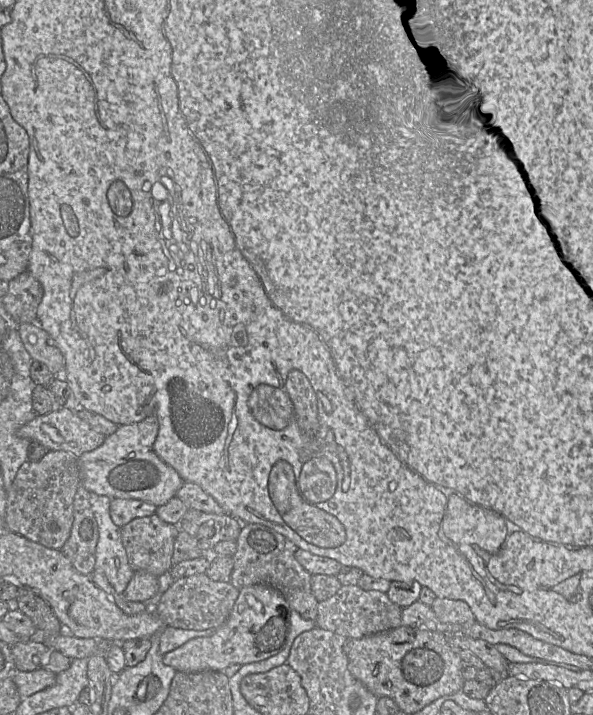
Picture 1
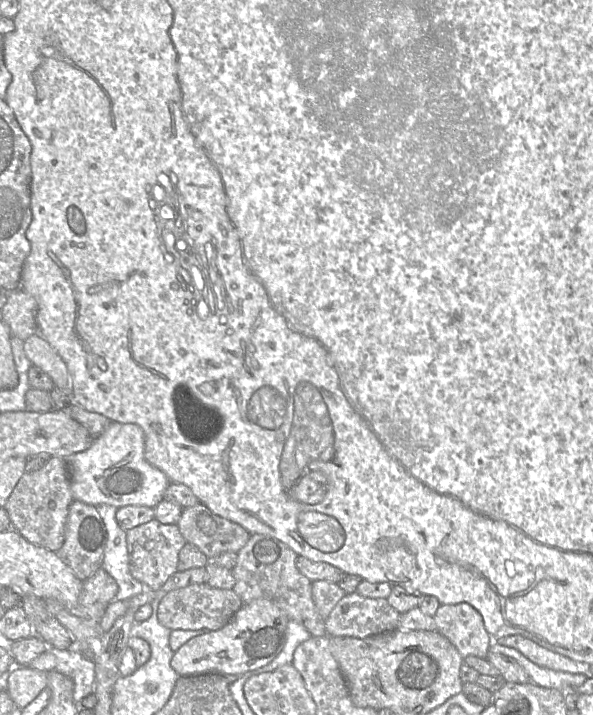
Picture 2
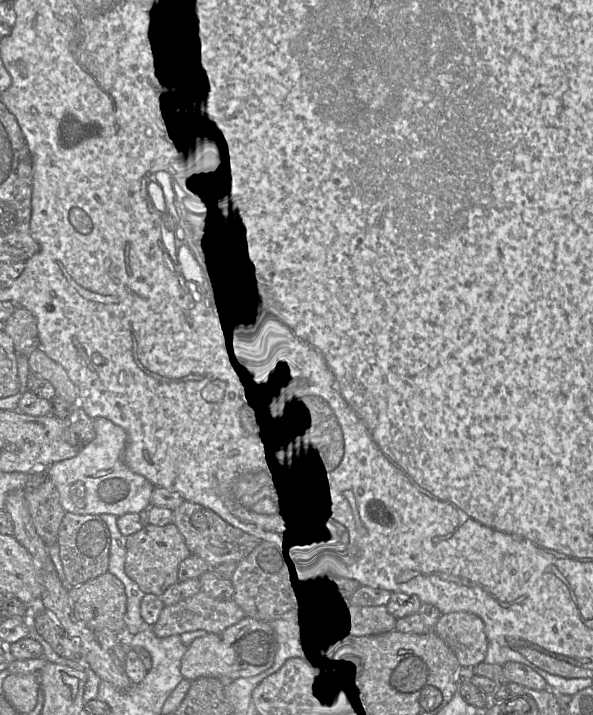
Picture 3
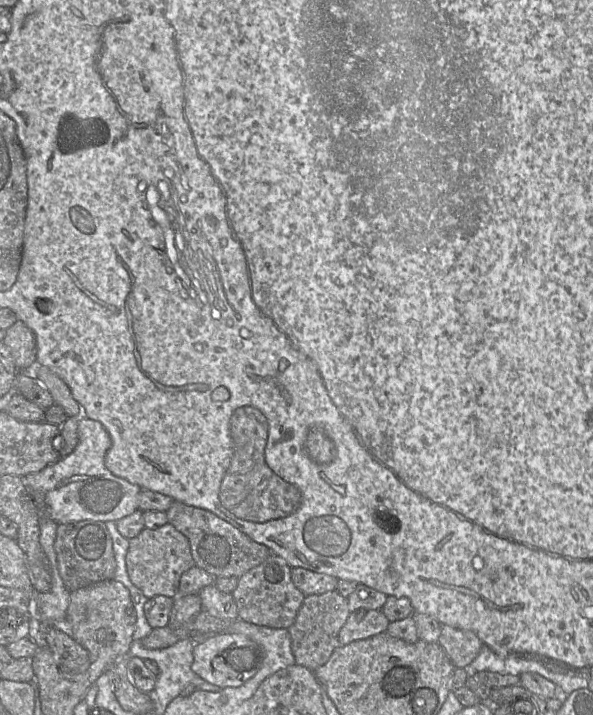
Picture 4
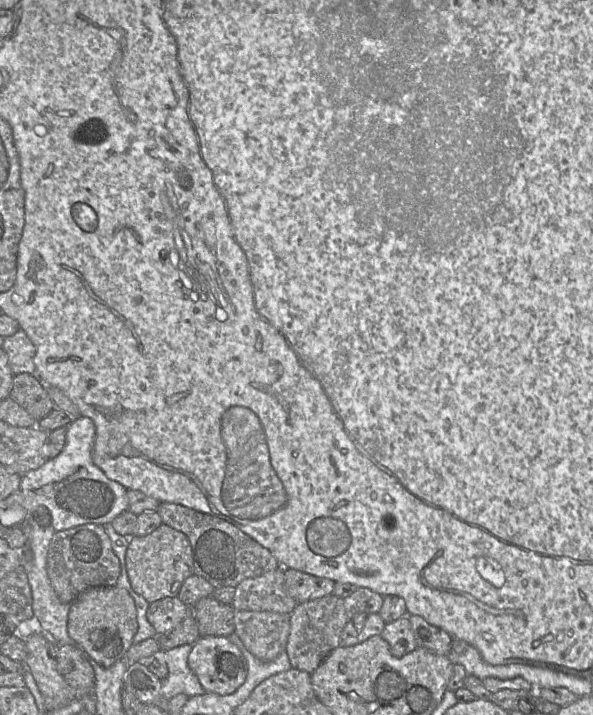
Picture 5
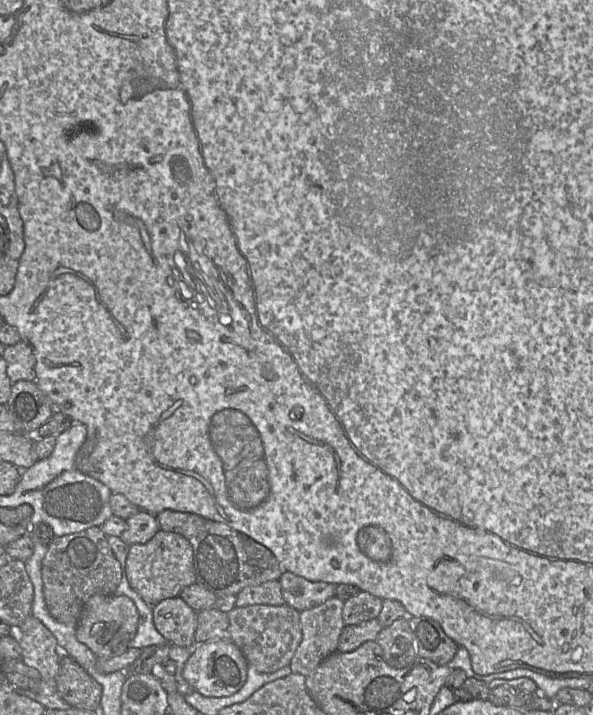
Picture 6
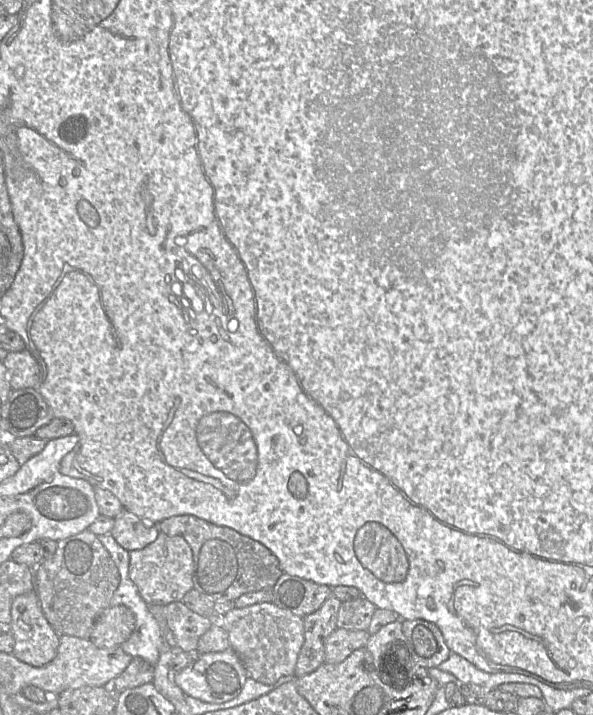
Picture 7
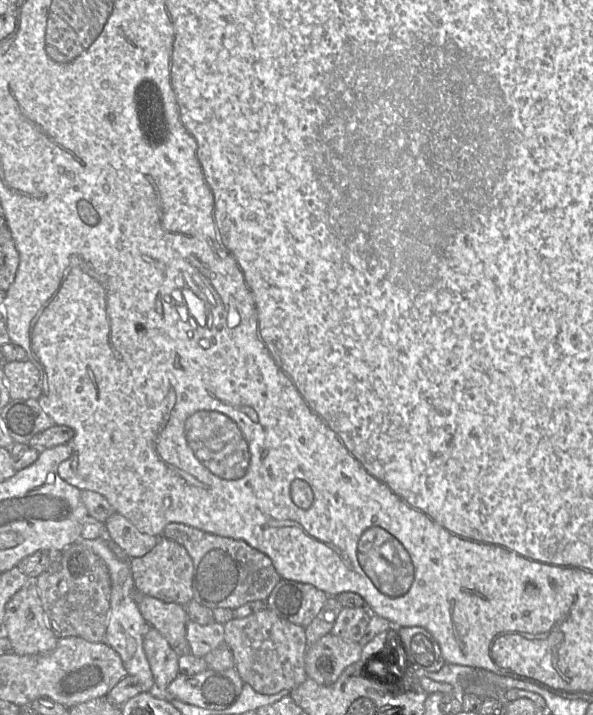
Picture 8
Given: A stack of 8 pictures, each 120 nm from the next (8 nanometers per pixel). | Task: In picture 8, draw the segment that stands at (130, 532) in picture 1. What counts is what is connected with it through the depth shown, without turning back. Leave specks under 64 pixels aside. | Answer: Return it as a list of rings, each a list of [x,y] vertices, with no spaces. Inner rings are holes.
[[[159,536],[154,548],[142,557],[129,560],[136,591],[164,602],[174,602],[185,607],[193,599],[193,561],[179,543]]]

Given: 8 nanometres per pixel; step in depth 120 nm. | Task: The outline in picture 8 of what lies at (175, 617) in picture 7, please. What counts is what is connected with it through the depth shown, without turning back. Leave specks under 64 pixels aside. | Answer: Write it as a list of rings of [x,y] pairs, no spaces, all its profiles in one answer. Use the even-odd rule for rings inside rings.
[[[189,619],[186,625],[186,637],[191,653],[198,657],[204,657],[224,643],[224,625],[217,622],[200,625]]]

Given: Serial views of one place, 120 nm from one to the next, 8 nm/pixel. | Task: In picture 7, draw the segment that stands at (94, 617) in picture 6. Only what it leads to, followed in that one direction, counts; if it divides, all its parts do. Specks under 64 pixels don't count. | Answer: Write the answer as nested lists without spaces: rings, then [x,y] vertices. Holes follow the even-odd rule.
[[[109,606],[97,618],[89,640],[99,648],[117,648],[131,636],[135,626],[135,615],[127,606]]]

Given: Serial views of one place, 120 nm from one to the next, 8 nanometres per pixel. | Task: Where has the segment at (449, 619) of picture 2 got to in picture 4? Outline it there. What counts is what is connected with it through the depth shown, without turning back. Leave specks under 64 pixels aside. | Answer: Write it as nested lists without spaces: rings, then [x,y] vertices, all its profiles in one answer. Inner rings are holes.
[[[444,624],[438,643],[456,668],[468,668],[482,647],[482,641],[473,631]]]

